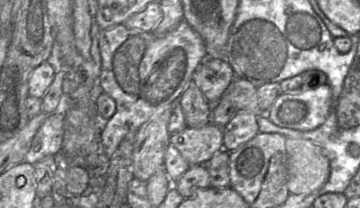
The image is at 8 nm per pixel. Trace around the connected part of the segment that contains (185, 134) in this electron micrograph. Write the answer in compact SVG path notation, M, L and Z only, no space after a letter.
M212 121L198 128L186 126L170 135L170 144L177 148L190 166L206 165L217 151L223 149L222 129Z

